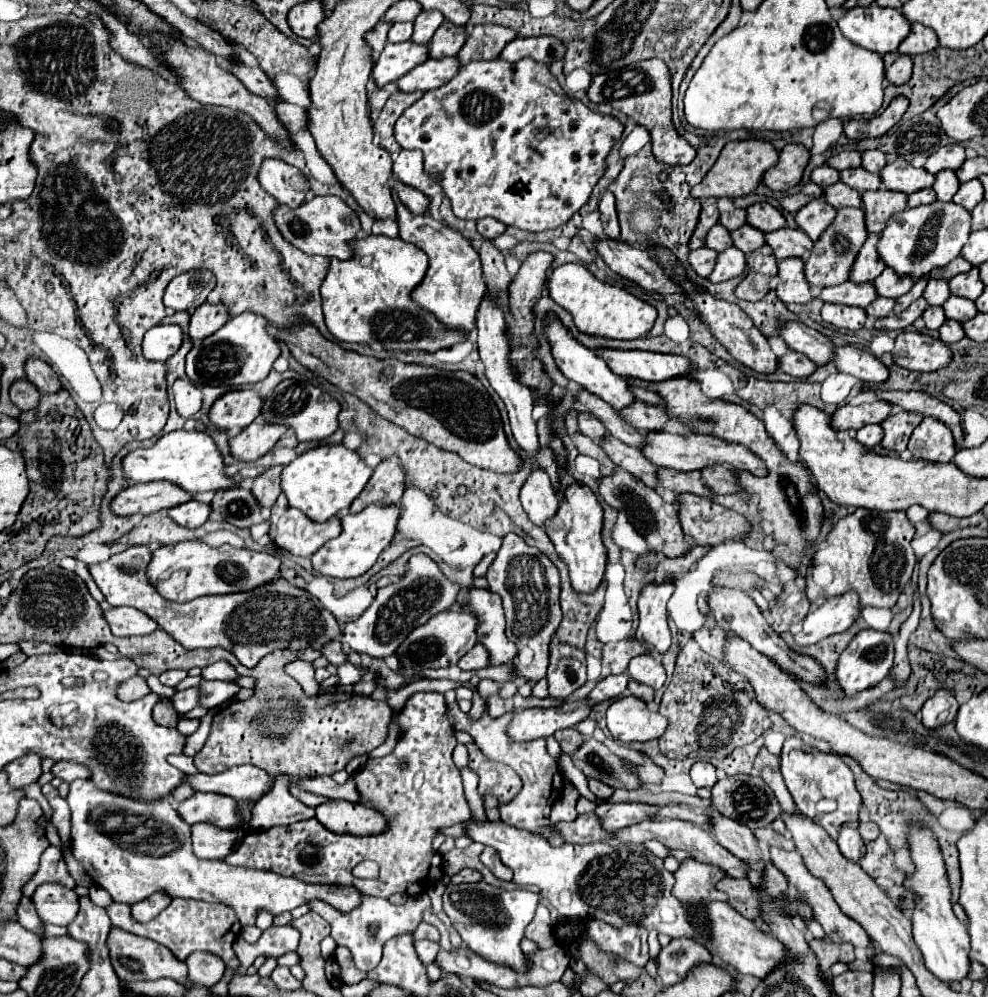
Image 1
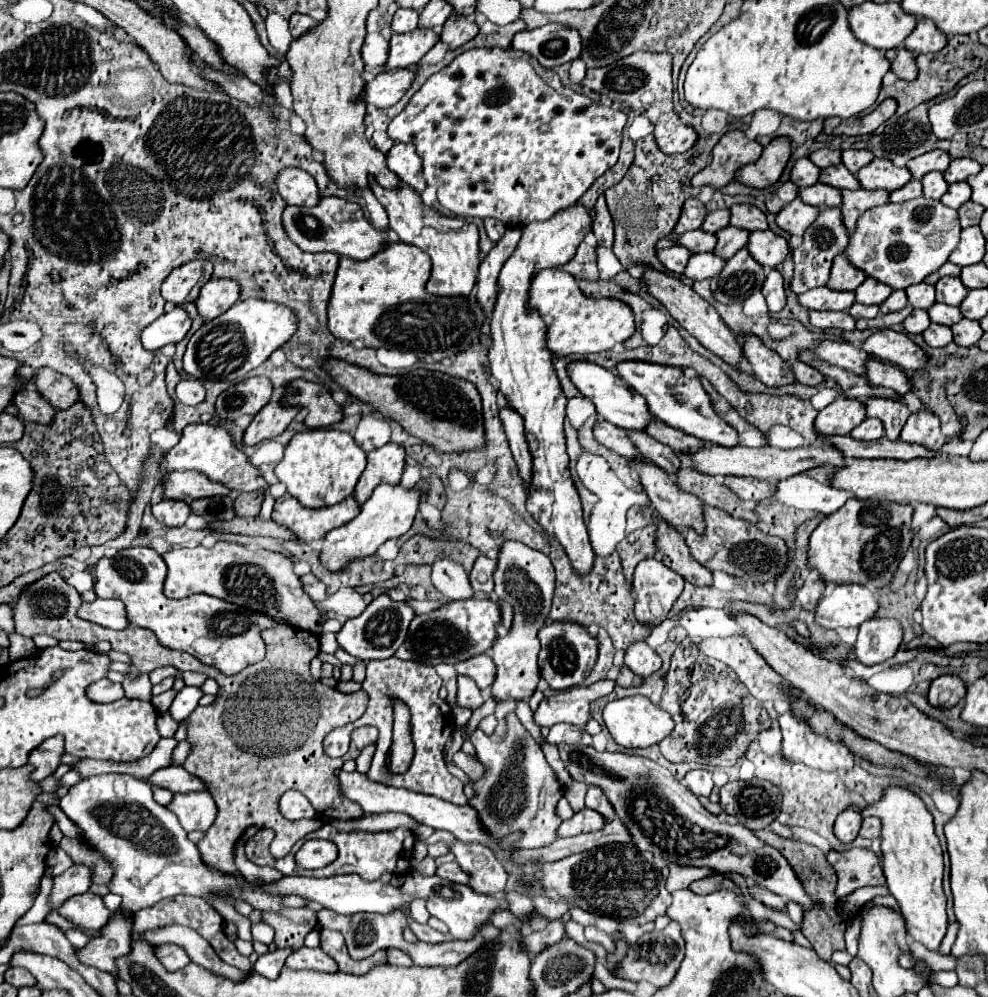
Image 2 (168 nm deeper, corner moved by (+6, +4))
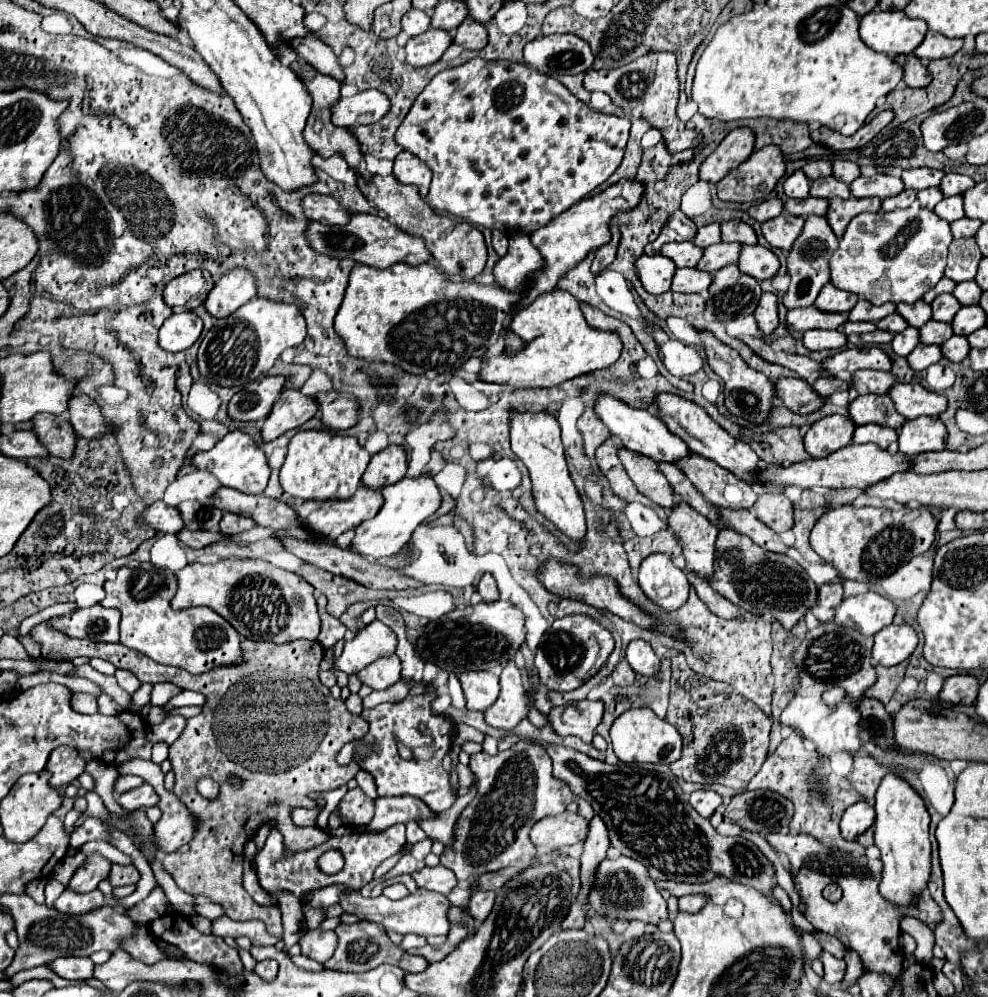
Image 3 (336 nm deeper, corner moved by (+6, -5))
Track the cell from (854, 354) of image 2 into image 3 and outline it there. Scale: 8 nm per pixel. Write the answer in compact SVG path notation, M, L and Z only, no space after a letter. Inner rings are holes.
M856 370L852 372L852 380L860 386L864 386L864 390L874 392L874 394L886 394L886 390L890 390L890 386L898 380L892 372L882 372L882 370Z

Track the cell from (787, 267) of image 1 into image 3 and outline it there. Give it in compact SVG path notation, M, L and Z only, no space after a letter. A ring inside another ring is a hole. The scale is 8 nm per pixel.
M764 292L762 298L760 298L760 302L758 302L758 308L756 308L754 316L756 316L756 322L758 322L760 330L764 334L772 334L778 328L778 324L780 324L776 294Z

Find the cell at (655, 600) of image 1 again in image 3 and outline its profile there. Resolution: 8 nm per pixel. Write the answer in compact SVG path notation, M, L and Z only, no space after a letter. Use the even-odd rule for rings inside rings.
M650 554L640 566L638 582L642 592L666 612L678 610L688 600L686 574L666 554Z

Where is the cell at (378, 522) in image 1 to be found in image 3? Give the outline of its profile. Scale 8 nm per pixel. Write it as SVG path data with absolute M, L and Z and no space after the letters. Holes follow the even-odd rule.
M428 474L416 480L402 478L400 482L386 486L382 490L382 496L384 496L384 504L380 512L374 518L356 526L354 530L356 536L352 540L352 550L356 550L358 554L366 558L384 558L384 556L394 556L396 552L400 552L400 548L410 540L416 526L422 524L430 514L434 514L442 500L434 480Z

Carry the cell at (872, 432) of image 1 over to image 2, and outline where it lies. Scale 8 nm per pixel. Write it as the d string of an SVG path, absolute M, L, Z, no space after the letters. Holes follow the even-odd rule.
M864 419L856 429L852 429L850 435L858 441L874 441L884 435L884 427L880 419Z

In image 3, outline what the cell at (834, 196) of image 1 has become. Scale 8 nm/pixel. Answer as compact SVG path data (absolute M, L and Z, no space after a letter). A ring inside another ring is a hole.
M804 198L804 200L786 200L784 208L794 214L794 216L810 216L810 214L816 214L816 216L826 216L828 212L828 200L824 198Z

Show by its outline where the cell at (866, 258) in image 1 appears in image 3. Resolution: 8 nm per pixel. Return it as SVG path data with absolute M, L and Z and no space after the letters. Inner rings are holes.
M828 282L820 290L814 306L820 308L820 310L824 310L824 312L850 312L856 302L858 302L856 294L844 292L840 288L836 288L832 282Z

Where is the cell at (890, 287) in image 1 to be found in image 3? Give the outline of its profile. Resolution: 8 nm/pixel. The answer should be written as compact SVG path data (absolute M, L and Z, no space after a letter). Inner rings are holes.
M858 300L858 304L850 310L850 318L852 322L864 322L864 320L870 320L870 322L878 322L882 320L884 316L892 314L896 310L896 304L888 302L888 304L882 304L882 306L872 306L870 302L866 300Z

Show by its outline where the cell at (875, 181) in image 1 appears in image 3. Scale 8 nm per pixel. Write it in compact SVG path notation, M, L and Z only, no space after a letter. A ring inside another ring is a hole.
M828 176L828 178L818 178L818 180L814 180L812 182L812 186L810 186L810 196L818 196L818 198L850 198L852 194L850 194L850 188L844 184L844 182L840 182L840 180L836 180L834 176Z

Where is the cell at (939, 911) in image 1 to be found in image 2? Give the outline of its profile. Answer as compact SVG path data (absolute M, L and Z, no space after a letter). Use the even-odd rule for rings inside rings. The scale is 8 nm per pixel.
M890 785L890 789L882 793L880 801L876 801L876 805L868 805L862 815L874 815L882 823L882 871L886 877L886 887L902 909L908 935L926 945L930 951L936 951L946 933L948 919L946 897L942 891L942 849L934 833L930 811L916 793L906 787Z

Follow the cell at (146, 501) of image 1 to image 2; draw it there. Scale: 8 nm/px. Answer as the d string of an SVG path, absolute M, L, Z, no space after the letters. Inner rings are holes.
M172 471L166 475L164 481L164 499L180 499L190 503L200 497L218 497L218 495L232 495L232 489L218 485L204 477L204 473L196 471Z

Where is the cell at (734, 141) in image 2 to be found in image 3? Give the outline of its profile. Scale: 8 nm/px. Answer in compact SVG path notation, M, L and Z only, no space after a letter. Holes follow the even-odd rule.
M750 128L732 130L700 166L700 180L718 184L724 178L724 174L740 166L744 160L748 160L752 150L754 134L750 132Z

